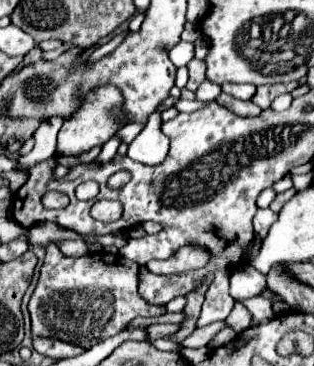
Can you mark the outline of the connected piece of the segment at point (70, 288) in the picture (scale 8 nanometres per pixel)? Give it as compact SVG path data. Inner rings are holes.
M47 245L47 255L41 267L39 283L29 301L29 313L33 321L35 337L53 337L67 343L75 343L83 349L97 345L99 341L123 331L135 317L157 317L167 313L165 307L149 305L137 291L139 283L139 265L113 253L91 253L85 257L65 257L55 245Z

